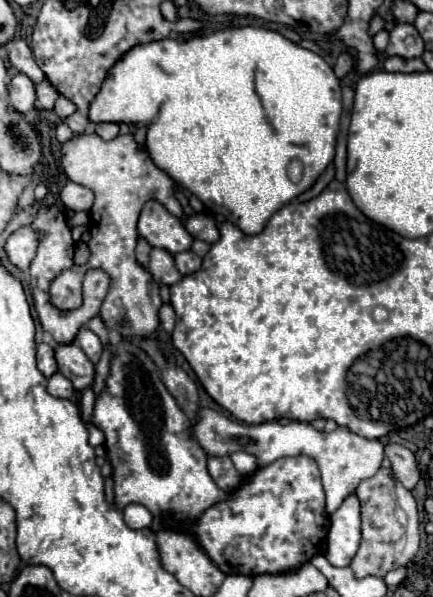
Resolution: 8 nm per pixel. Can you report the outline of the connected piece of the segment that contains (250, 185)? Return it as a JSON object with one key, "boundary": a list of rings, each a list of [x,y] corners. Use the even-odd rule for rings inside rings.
{"boundary":[[[225,27],[209,35],[193,35],[189,41],[179,39],[161,39],[153,43],[145,43],[139,47],[133,47],[111,67],[107,73],[107,79],[103,81],[103,87],[99,89],[99,95],[91,101],[89,107],[89,121],[93,123],[133,123],[133,125],[145,125],[147,127],[147,153],[151,155],[155,167],[161,171],[167,171],[175,183],[179,183],[183,189],[189,189],[193,195],[197,195],[207,209],[213,213],[223,215],[229,223],[235,223],[245,235],[257,235],[263,231],[269,217],[279,211],[285,203],[301,195],[305,189],[309,189],[315,179],[325,171],[325,167],[335,157],[337,131],[339,131],[341,118],[341,85],[335,77],[329,63],[319,57],[317,53],[299,47],[297,43],[283,37],[279,31],[263,29],[263,27]]]}

